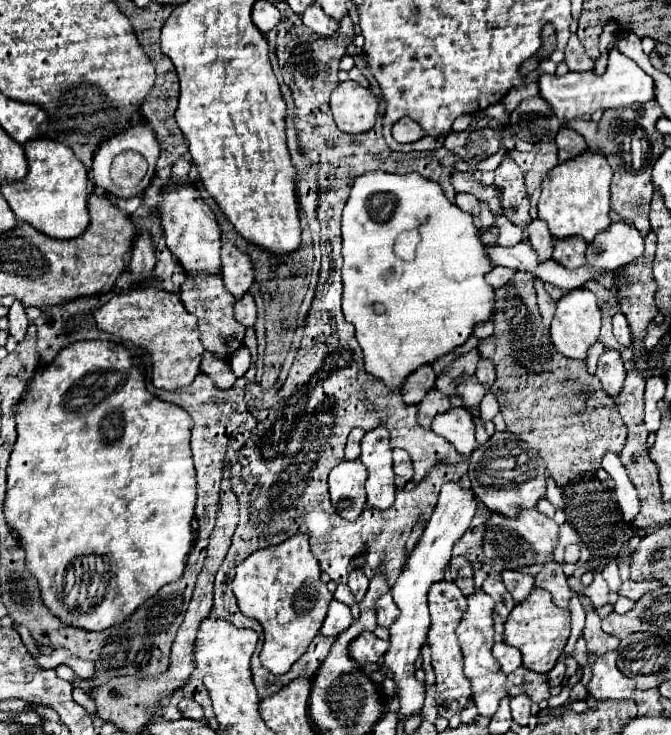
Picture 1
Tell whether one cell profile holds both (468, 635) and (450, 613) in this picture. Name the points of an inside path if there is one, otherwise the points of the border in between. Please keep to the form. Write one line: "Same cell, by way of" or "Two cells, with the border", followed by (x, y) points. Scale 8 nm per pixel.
Two cells, with the border (466, 596), (467, 610), (463, 613), (463, 618), (456, 628), (456, 636), (463, 654), (464, 674), (471, 684), (471, 699)

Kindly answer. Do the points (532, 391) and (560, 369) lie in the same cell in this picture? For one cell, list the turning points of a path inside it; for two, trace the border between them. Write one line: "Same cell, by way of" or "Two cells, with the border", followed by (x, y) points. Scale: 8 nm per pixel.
Same cell, by way of (540, 394)

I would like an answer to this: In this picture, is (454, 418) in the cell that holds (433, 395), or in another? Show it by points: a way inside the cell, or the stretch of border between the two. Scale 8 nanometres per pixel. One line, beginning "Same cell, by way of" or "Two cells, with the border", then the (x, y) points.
Two cells, with the border (430, 428), (433, 417), (436, 417), (438, 414), (448, 411), (452, 406)

